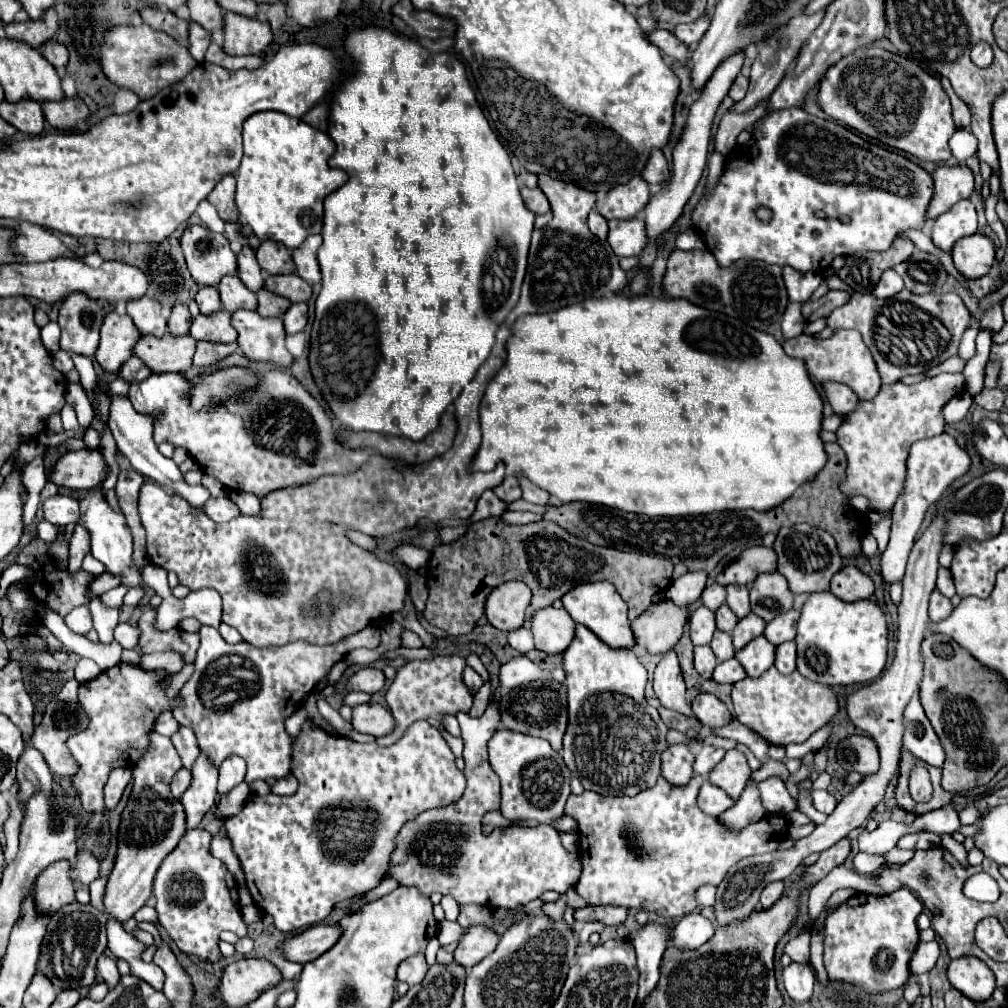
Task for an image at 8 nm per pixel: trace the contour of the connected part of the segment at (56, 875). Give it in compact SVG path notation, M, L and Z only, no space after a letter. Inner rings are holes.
M58 860L50 864L34 884L36 910L46 916L52 916L62 906L74 902L74 884L70 880L70 862Z

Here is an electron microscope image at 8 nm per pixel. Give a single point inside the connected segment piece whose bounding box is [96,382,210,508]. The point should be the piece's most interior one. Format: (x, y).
(132, 431)

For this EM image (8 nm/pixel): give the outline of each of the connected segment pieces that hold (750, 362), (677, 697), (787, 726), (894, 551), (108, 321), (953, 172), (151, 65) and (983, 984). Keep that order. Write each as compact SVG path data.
M610 294L564 306L548 314L520 316L516 326L512 326L512 338L506 342L506 352L506 362L490 380L482 406L478 408L482 444L472 458L472 472L488 472L494 470L498 462L504 462L510 474L530 478L536 486L560 498L564 504L580 500L646 516L696 516L704 512L746 508L764 512L790 498L804 480L810 480L826 464L824 442L820 440L822 398L810 382L804 364L790 358L774 336L720 312L708 312L688 300Z
M674 650L664 654L662 662L654 672L654 692L664 708L696 720L690 704L686 702L686 686L684 686L680 664Z
M770 668L760 678L744 678L736 682L732 690L732 702L736 718L758 736L762 736L768 744L776 746L808 740L838 712L836 694L830 690L830 686L812 682L800 676L798 670L784 676L776 668Z
M940 434L934 438L926 438L926 440L918 440L912 444L910 454L908 454L908 462L906 462L906 482L904 482L904 490L900 492L894 510L892 510L892 534L890 534L890 542L886 552L882 554L882 578L892 584L896 580L904 578L904 570L906 570L906 560L908 554L912 550L914 538L918 534L918 528L926 516L926 510L936 504L936 500L944 494L944 490L956 480L960 478L970 466L970 456L966 454L966 450L962 450L956 440L948 434Z
M108 312L100 332L100 346L94 354L106 372L118 372L120 366L134 354L134 344L140 340L140 330L130 316Z
M940 166L932 172L934 180L934 194L926 208L926 218L938 218L940 214L948 212L956 202L968 198L974 190L974 176L972 170L962 166L946 168Z
M110 26L100 44L100 66L108 80L136 92L142 100L154 96L168 84L180 82L198 62L190 56L188 48L180 46L168 34L140 26Z
M952 960L948 966L950 984L972 1002L986 1002L994 988L994 976L982 960Z

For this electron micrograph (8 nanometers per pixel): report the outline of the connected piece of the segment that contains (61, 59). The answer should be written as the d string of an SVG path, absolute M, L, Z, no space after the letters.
M48 40L48 42L44 42L44 44L40 46L40 52L42 52L42 56L44 56L52 66L56 66L56 68L66 66L66 62L68 62L68 50L66 50L66 46L60 44L58 40Z

